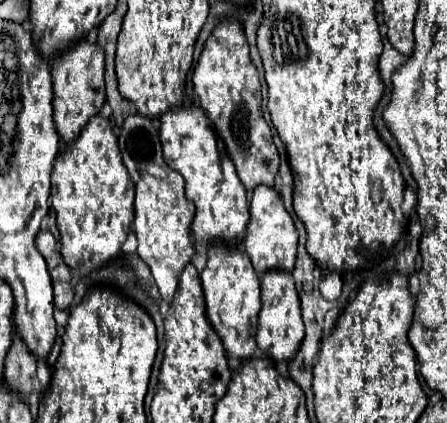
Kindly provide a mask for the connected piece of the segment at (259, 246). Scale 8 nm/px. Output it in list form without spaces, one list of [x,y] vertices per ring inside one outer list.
[[[257,186],[251,194],[249,214],[251,214],[251,220],[247,226],[247,238],[243,240],[243,246],[247,256],[251,258],[255,272],[257,274],[265,274],[269,270],[291,272],[295,264],[295,254],[297,254],[297,230],[291,216],[283,208],[283,202],[275,192],[275,188]]]

